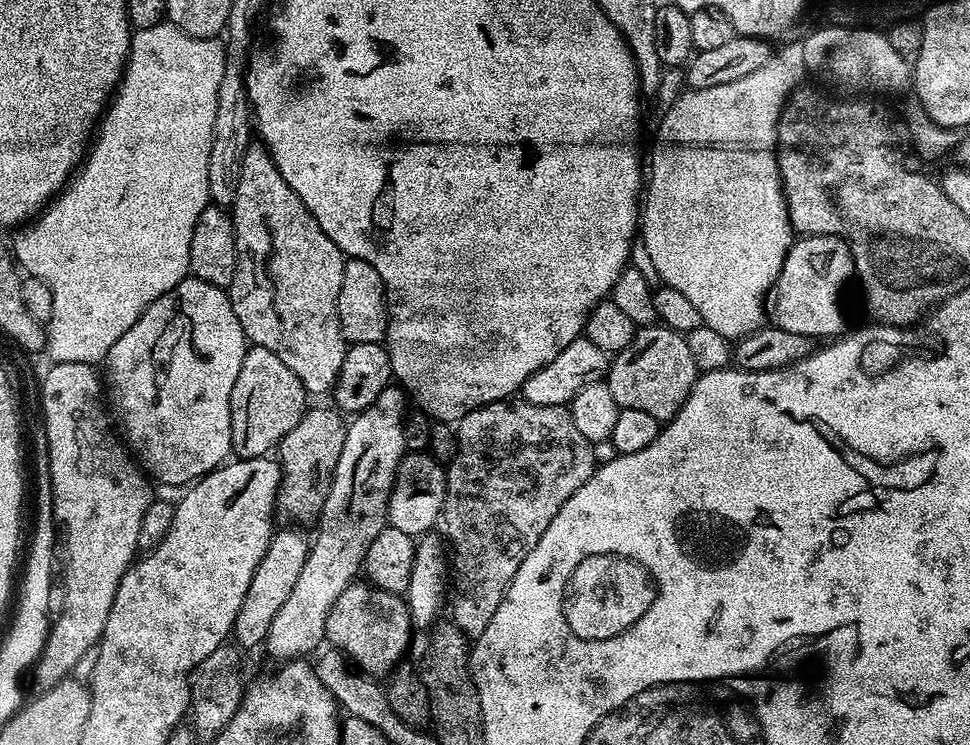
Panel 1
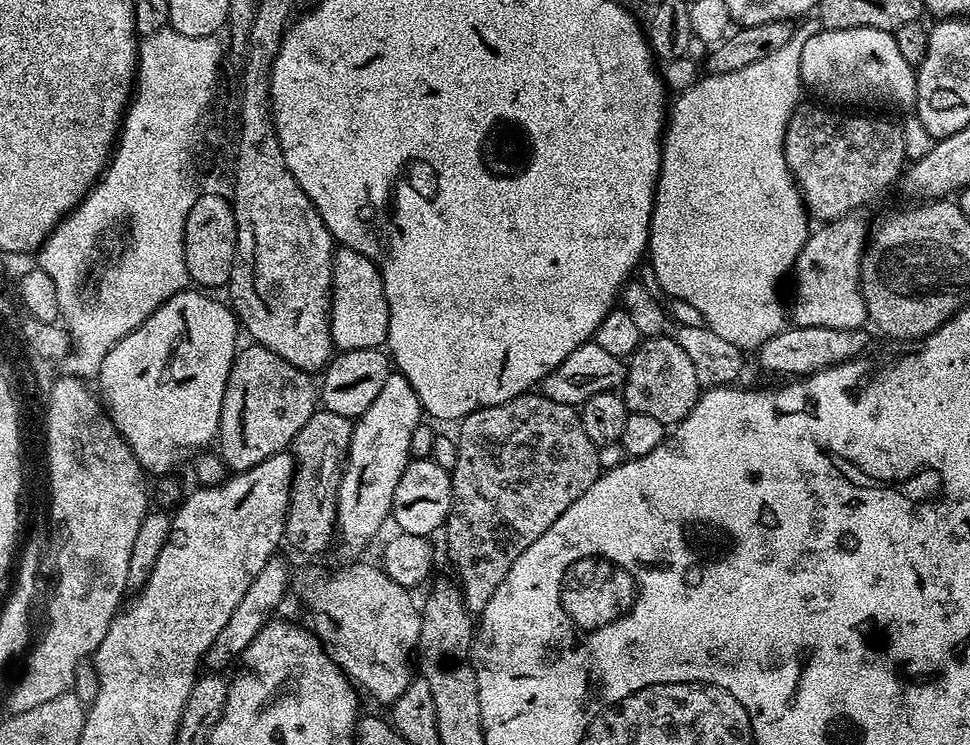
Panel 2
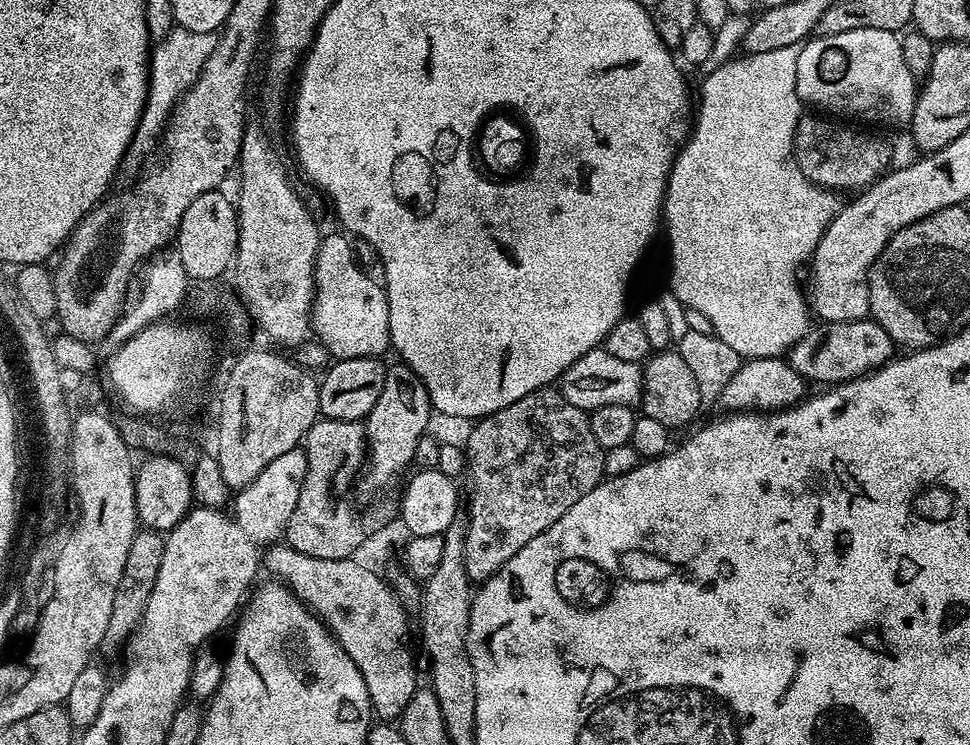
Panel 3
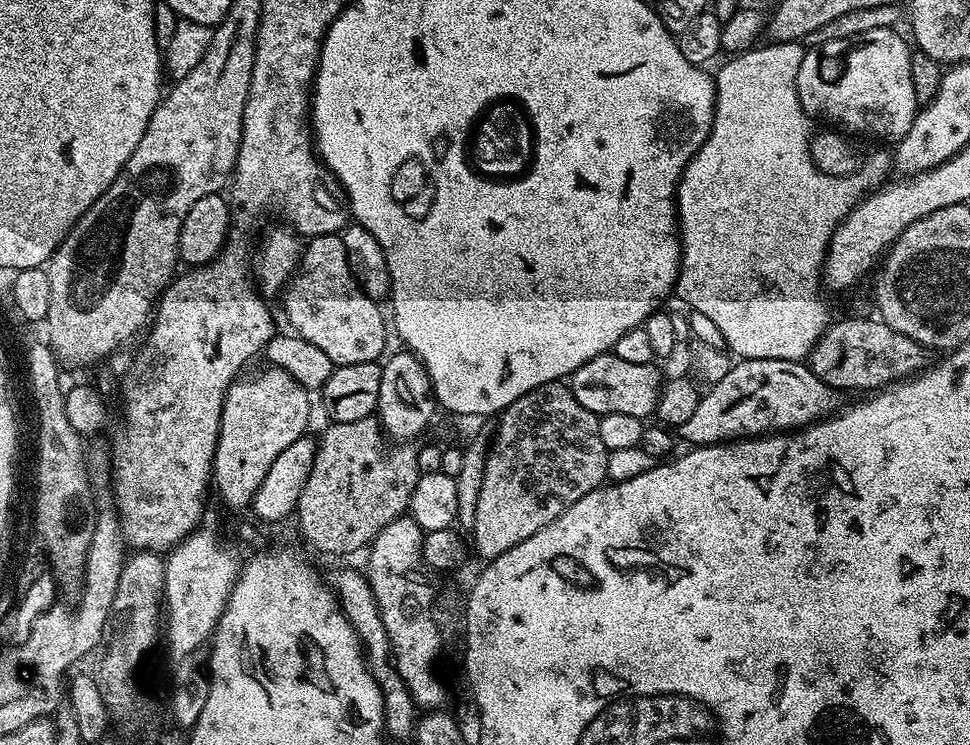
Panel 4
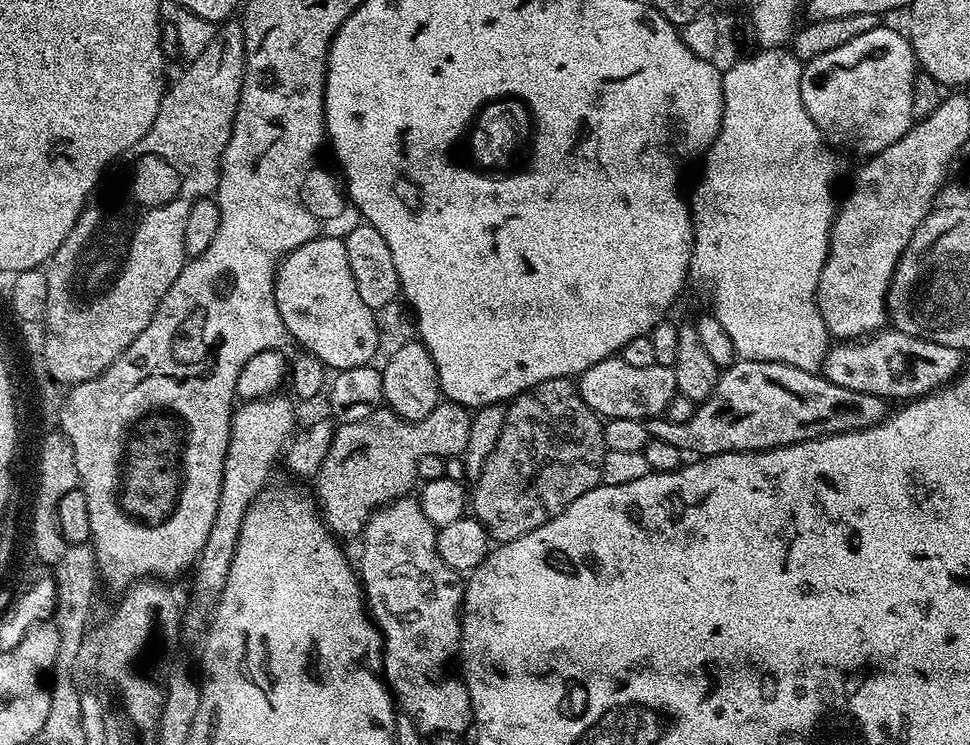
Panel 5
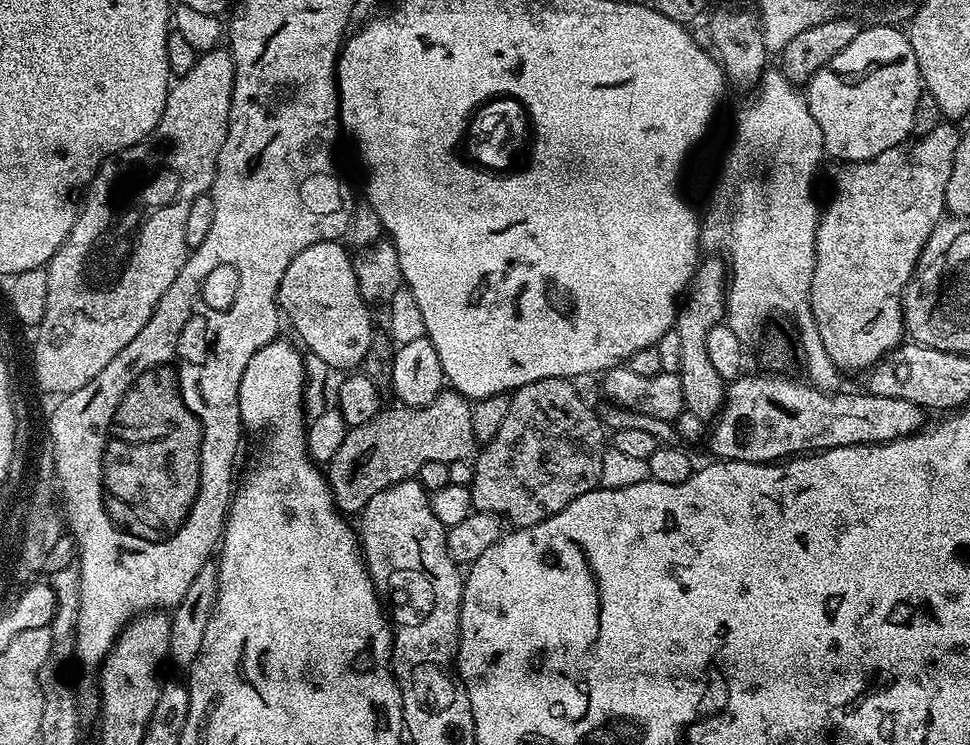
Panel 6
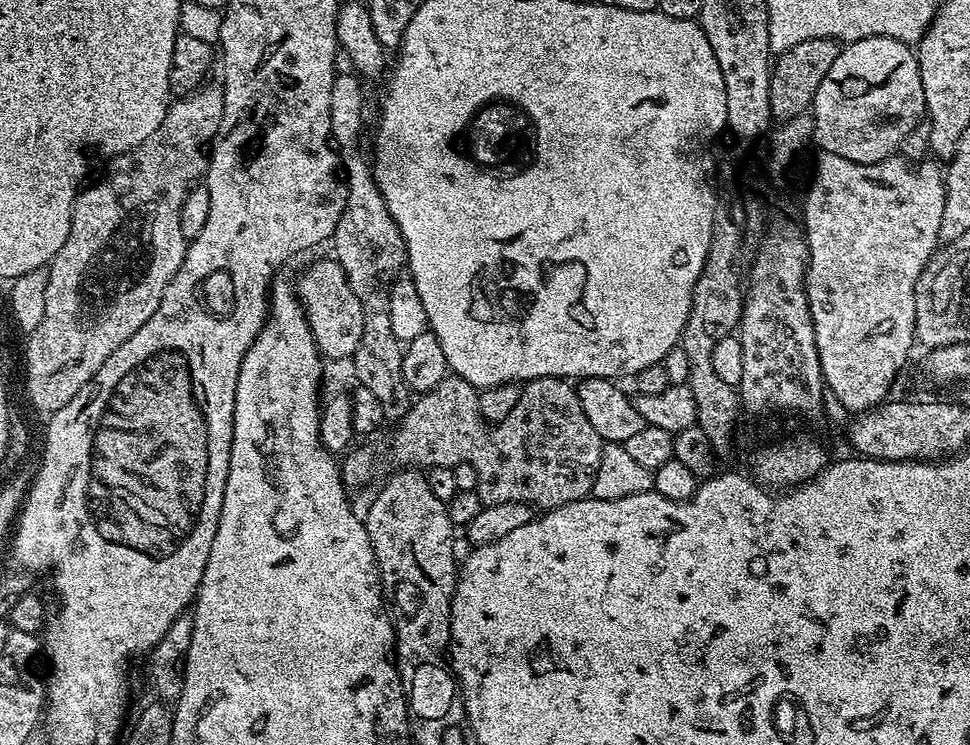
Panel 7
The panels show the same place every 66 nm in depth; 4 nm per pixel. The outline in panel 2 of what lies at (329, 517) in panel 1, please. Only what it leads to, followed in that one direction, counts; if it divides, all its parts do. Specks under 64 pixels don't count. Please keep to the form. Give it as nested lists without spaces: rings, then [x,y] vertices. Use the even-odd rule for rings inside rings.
[[[399,370],[393,371],[386,378],[378,398],[370,402],[370,406],[352,426],[352,437],[348,447],[348,459],[340,473],[340,485],[336,491],[336,531],[338,544],[344,547],[348,558],[359,557],[360,551],[380,532],[380,527],[389,523],[392,515],[392,499],[398,487],[398,478],[406,470],[410,459],[410,434],[422,423],[422,409],[418,402],[418,394],[414,394],[414,386],[410,386]]]

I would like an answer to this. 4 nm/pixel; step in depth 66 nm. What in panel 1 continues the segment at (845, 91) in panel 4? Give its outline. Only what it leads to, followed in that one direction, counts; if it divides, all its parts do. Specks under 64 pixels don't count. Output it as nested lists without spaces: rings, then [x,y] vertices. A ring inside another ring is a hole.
[[[864,26],[820,28],[802,40],[804,66],[809,73],[817,72],[824,80],[849,88],[852,94],[900,92],[910,84],[910,64],[890,46],[887,35]],[[872,91],[872,92],[868,92]]]

